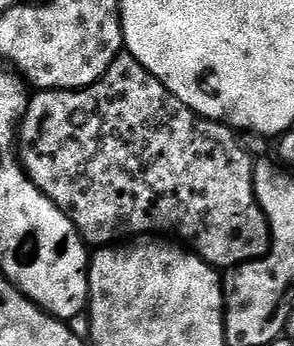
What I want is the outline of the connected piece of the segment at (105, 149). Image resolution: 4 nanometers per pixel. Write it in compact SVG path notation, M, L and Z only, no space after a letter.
M123 53L115 57L104 77L100 77L100 81L90 87L81 87L78 91L38 91L31 98L22 118L22 125L18 129L16 159L30 180L70 218L72 225L76 225L80 237L91 248L118 245L135 237L169 237L193 251L211 267L233 269L241 263L253 263L255 259L262 259L270 253L270 223L262 212L254 188L256 159L237 138L239 139L239 136L226 124L215 123L212 119L203 119L197 115L192 108L184 105L184 101L175 97L155 75L148 73L148 69L144 69L144 65L136 61L136 57Z

